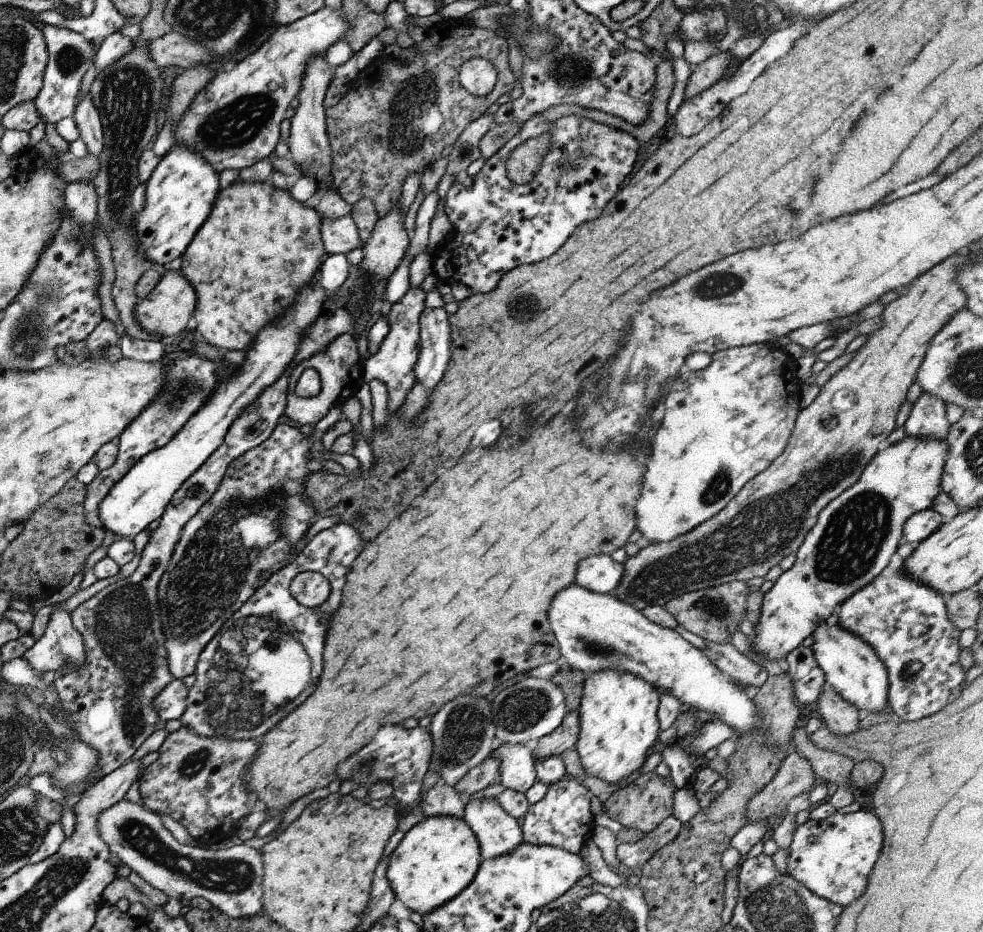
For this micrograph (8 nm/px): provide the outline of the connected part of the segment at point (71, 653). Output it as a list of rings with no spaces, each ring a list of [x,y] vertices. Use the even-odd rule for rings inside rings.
[[[63,608],[51,609],[46,628],[22,657],[34,671],[50,676],[67,663],[81,666],[85,663],[85,648],[80,634],[73,628],[69,613]]]

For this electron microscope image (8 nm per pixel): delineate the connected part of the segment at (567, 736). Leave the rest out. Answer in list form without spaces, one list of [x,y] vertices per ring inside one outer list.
[[[567,711],[555,730],[537,739],[537,744],[530,750],[532,761],[541,761],[553,755],[561,756],[564,751],[571,750],[578,737],[578,722],[578,712]]]

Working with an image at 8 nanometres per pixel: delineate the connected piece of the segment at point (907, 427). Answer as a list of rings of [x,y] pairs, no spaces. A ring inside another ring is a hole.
[[[923,391],[912,404],[902,427],[905,435],[945,439],[949,425],[944,402]]]

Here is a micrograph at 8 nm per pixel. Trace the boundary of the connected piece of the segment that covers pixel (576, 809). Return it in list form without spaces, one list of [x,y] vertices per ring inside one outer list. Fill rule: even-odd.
[[[567,776],[549,785],[541,800],[528,805],[520,826],[521,840],[532,845],[554,846],[571,854],[577,854],[593,827],[589,811],[591,796],[591,791]]]

